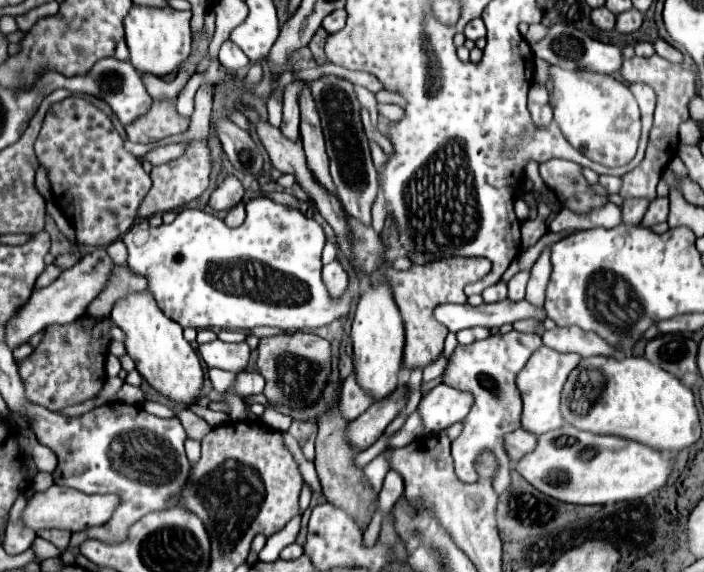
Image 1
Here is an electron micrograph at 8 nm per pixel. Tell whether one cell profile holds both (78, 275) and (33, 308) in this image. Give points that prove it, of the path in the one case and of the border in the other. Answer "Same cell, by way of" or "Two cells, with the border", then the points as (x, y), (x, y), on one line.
Same cell, by way of (72, 286)

